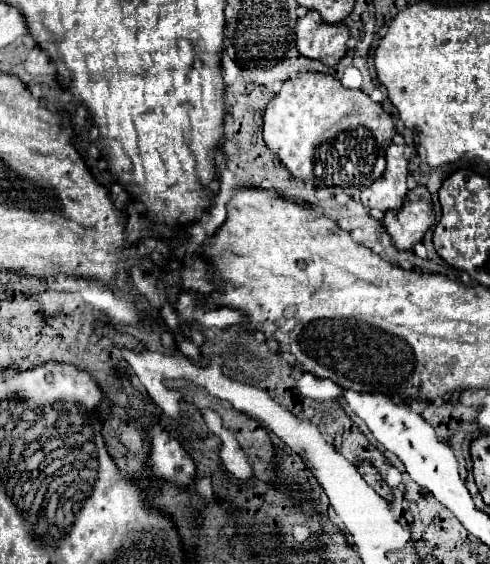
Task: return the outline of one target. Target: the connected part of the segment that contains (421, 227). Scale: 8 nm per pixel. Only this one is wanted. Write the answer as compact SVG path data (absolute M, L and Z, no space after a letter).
M416 186L408 192L402 210L386 212L382 224L390 234L394 248L412 250L412 246L424 238L434 220L436 216L430 192L424 186Z

